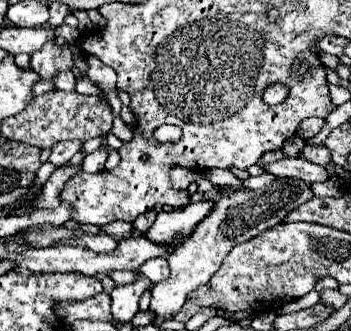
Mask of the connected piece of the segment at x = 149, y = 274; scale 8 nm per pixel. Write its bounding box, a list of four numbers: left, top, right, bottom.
[139,257,169,283]

